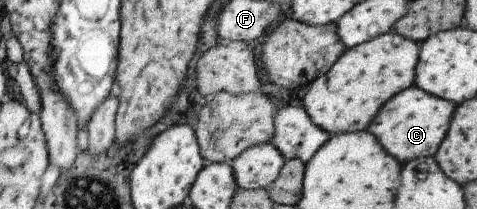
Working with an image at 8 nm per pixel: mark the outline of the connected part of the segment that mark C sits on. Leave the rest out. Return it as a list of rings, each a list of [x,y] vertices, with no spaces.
[[[415,86],[393,95],[385,102],[385,112],[379,112],[371,123],[367,132],[373,132],[397,160],[420,159],[421,157],[433,157],[439,143],[444,139],[449,121],[452,119],[454,104],[423,92]]]

